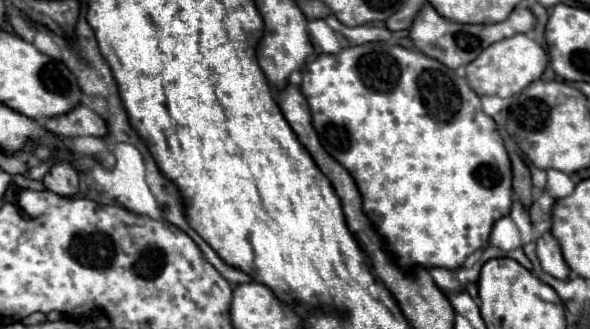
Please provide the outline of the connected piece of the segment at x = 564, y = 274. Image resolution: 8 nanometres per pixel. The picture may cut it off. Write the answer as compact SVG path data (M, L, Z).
M546 230L540 238L538 238L538 258L540 258L540 264L542 268L552 274L554 278L568 278L570 270L562 258L562 250L558 246L558 240L552 236L550 230Z

